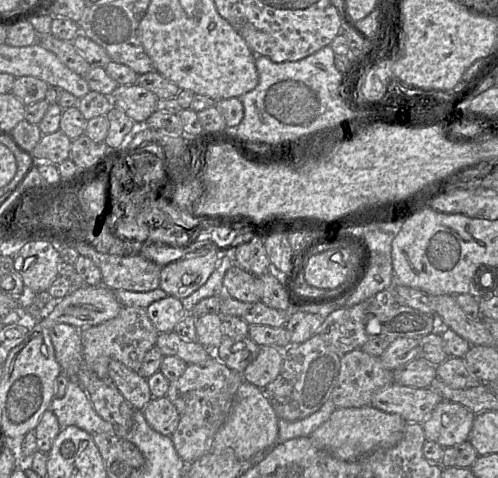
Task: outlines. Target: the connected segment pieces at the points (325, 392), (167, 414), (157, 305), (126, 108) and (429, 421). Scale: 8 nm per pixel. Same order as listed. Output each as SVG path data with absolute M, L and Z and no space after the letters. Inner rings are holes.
M315 334L300 344L291 344L283 351L281 371L264 390L279 419L297 421L318 411L329 400L337 383L341 356Z
M167 396L152 398L142 412L149 426L165 436L171 436L179 424L179 413Z
M170 295L151 303L146 311L159 333L173 332L176 324L189 313L181 300Z
M137 84L118 85L111 95L113 106L125 112L135 124L144 124L156 111L158 97Z
M442 400L421 424L426 440L447 448L468 441L475 416L459 403Z

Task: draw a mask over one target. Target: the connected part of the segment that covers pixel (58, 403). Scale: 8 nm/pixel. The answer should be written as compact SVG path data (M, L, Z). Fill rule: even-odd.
M70 379L62 398L52 399L49 409L56 415L61 430L76 426L90 434L115 434L112 424L97 413L87 393L75 379Z

